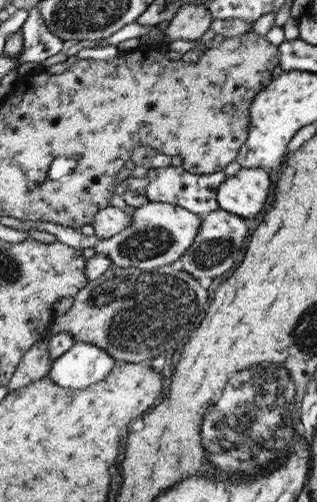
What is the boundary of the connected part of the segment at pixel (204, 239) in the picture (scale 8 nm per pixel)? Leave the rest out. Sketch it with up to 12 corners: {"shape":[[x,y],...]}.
{"shape":[[221,208],[202,216],[179,259],[197,280],[233,266],[249,236],[246,218]]}

